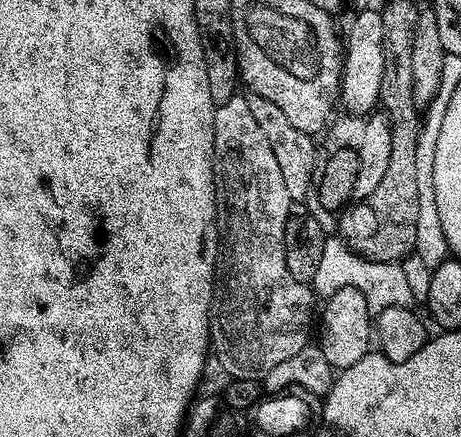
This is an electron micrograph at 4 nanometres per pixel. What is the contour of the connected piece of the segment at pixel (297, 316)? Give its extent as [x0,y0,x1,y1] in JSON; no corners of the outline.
[211,96,317,380]

